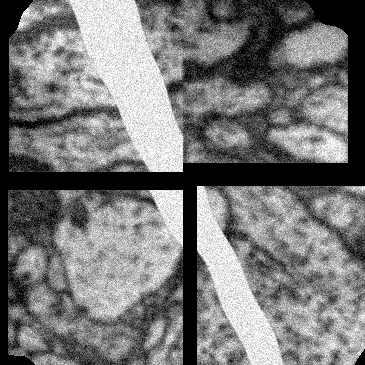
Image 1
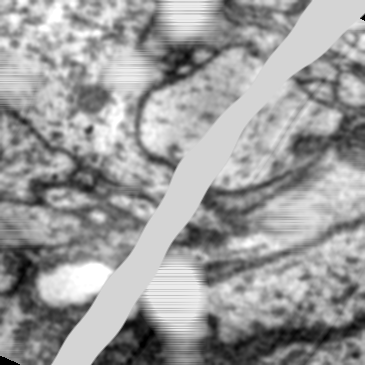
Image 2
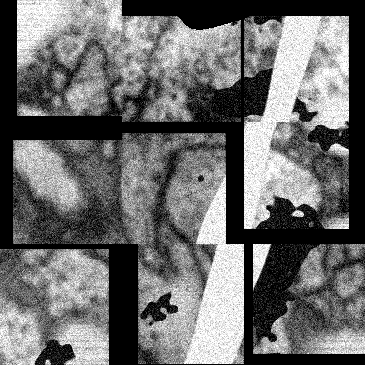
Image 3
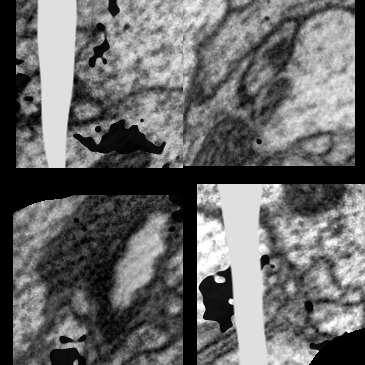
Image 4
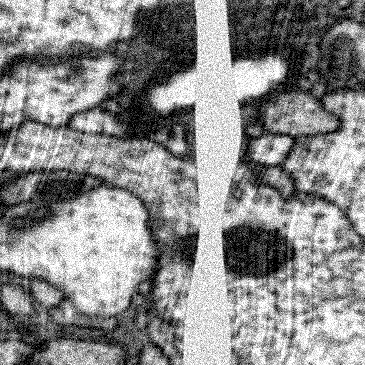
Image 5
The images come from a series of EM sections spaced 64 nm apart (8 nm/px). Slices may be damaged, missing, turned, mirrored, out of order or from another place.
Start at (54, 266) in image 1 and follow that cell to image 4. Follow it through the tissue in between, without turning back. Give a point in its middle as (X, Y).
(318, 145)

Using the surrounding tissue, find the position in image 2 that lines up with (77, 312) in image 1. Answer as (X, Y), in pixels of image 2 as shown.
(259, 50)

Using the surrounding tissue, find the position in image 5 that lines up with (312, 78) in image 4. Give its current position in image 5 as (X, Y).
(79, 231)

